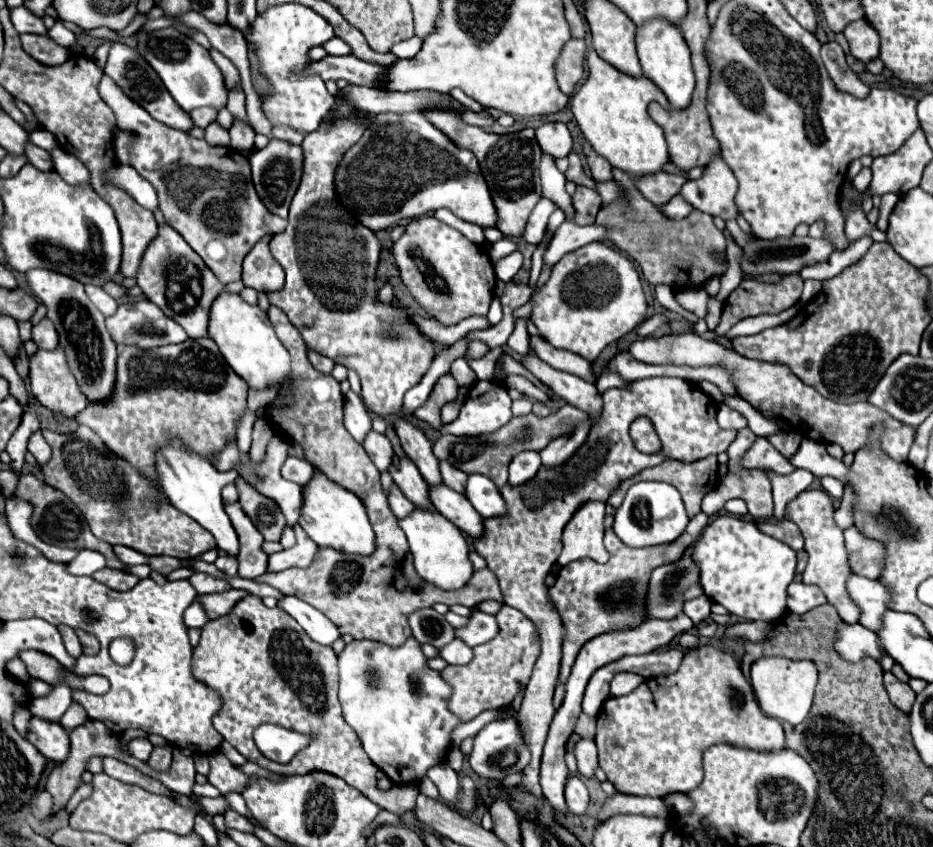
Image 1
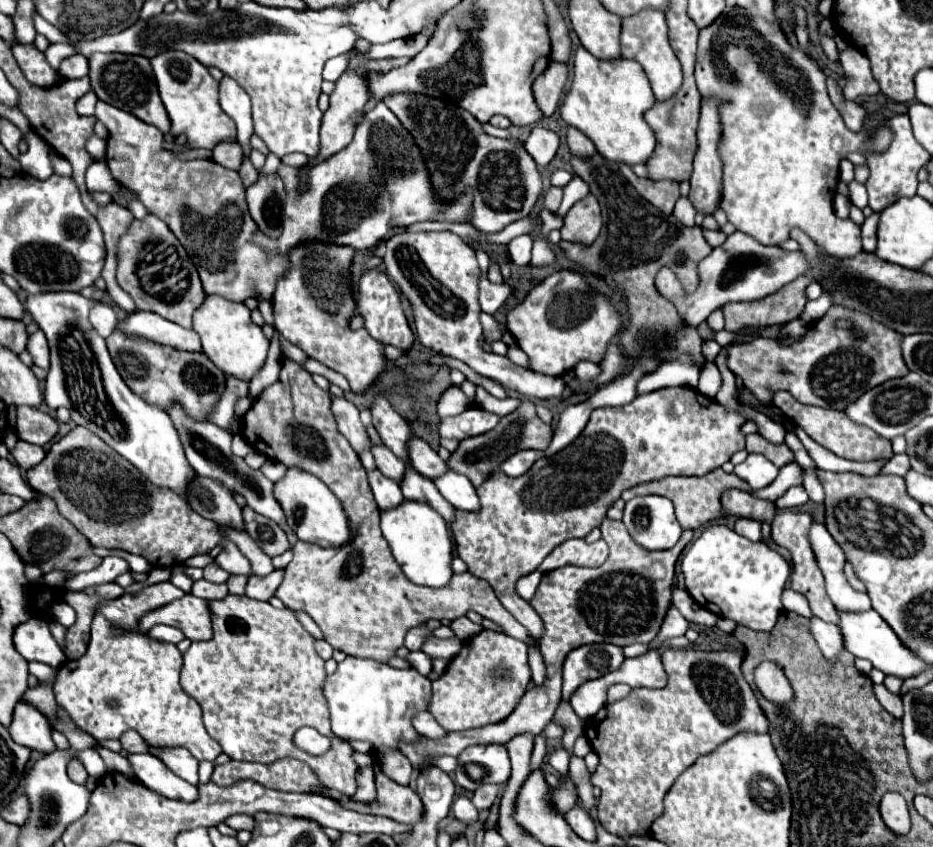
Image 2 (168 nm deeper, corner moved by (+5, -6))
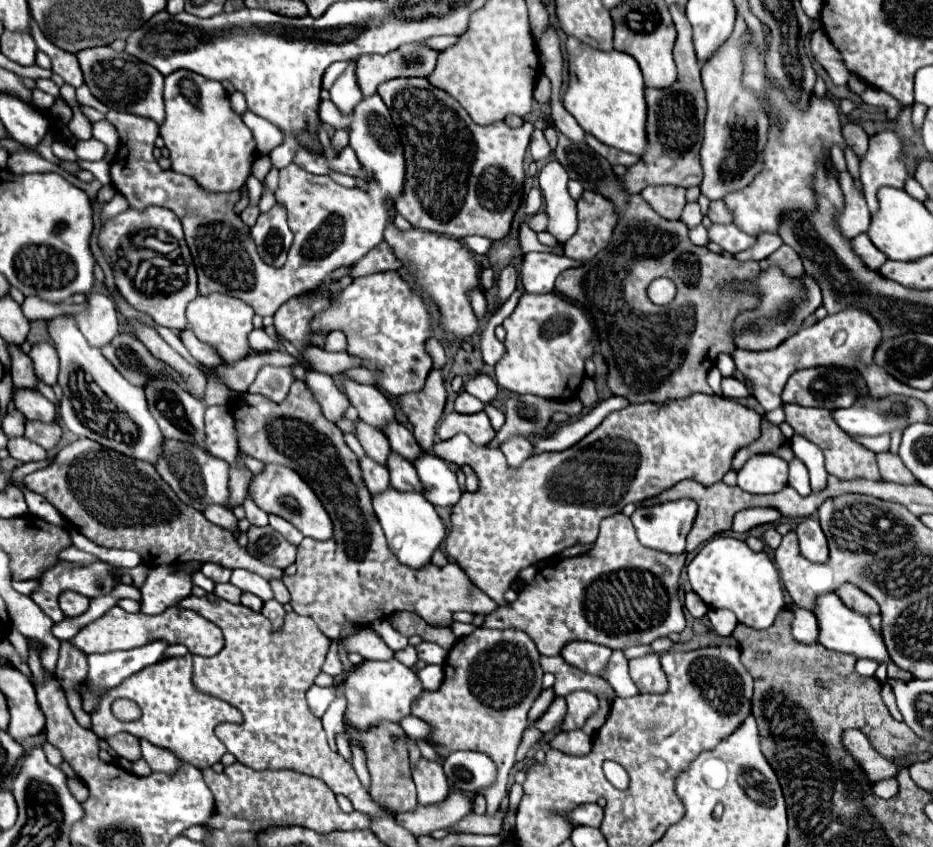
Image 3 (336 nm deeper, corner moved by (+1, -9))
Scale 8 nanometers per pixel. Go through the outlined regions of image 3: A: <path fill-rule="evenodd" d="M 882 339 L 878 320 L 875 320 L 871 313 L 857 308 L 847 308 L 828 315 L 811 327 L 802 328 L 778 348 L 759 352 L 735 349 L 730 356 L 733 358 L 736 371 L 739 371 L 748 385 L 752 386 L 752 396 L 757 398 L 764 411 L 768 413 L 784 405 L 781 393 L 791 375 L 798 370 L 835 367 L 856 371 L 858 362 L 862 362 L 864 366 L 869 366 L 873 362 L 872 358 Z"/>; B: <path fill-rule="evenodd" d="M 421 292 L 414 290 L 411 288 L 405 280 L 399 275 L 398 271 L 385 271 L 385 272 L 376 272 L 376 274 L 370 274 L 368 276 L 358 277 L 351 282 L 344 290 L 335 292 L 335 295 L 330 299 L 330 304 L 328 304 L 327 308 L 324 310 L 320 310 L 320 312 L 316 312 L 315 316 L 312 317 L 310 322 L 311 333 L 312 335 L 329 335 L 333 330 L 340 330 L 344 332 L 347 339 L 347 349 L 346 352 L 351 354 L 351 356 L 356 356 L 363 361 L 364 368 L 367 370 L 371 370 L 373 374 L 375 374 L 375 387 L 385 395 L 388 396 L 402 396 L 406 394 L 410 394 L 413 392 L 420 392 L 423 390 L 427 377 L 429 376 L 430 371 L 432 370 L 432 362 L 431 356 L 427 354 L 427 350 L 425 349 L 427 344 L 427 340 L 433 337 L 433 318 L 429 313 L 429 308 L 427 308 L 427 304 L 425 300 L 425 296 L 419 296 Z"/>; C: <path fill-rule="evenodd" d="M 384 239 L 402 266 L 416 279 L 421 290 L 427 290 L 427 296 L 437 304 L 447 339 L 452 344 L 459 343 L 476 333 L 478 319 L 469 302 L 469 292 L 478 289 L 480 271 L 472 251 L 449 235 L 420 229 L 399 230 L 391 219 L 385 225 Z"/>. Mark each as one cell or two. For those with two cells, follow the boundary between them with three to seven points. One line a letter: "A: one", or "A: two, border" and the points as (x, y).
A: one
B: one
C: one

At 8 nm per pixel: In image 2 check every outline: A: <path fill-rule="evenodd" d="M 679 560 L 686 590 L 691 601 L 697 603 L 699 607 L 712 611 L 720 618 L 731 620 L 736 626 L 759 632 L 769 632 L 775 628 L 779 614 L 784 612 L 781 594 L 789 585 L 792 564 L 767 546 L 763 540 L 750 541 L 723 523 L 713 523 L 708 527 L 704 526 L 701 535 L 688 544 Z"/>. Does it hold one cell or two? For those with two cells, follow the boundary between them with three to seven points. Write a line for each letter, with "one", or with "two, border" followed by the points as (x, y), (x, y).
A: one

